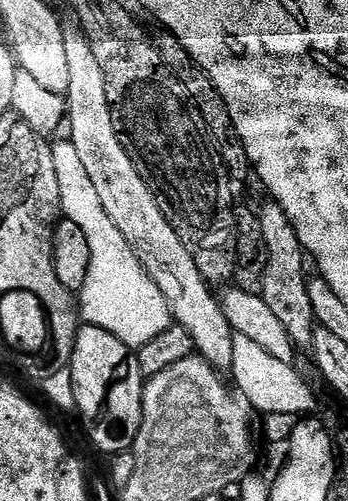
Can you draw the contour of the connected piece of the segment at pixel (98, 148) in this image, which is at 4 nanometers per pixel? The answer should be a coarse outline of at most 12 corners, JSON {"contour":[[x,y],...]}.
{"contour":[[65,26],[75,152],[187,328],[194,351],[233,369],[233,329],[127,156],[103,68]]}

